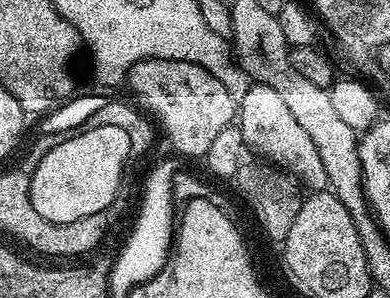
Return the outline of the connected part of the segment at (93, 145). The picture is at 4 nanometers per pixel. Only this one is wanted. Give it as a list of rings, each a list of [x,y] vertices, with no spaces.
[[[104,125],[86,132],[78,130],[70,139],[62,138],[47,154],[42,155],[39,165],[31,175],[29,196],[31,205],[35,205],[35,213],[39,213],[39,217],[47,217],[47,221],[70,223],[83,217],[91,217],[111,205],[120,187],[121,174],[130,149],[131,142],[127,132],[118,126]]]

